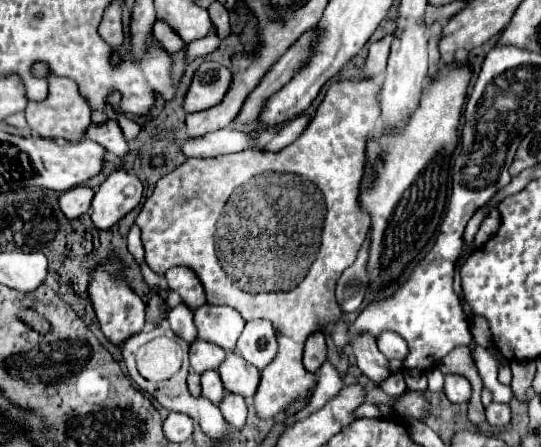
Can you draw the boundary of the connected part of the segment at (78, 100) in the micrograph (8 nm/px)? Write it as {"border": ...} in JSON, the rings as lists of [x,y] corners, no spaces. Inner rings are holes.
{"border":[[[37,62],[33,65],[33,74],[37,77],[46,77],[49,80],[49,94],[41,102],[29,102],[25,108],[29,128],[39,134],[41,138],[65,138],[65,140],[81,140],[85,128],[91,124],[91,106],[87,98],[79,92],[77,84],[69,78],[51,76],[45,64]]]}

